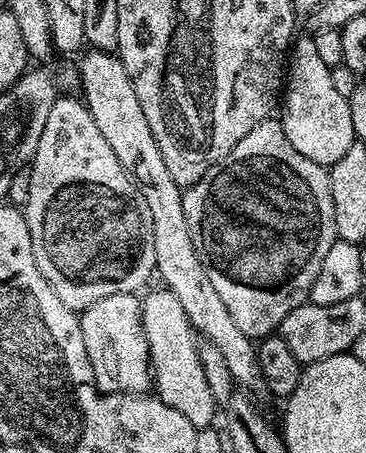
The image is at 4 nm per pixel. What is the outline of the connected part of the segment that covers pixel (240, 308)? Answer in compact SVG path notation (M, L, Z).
M271 116L265 118L260 124L256 124L256 128L252 128L252 132L248 132L248 136L244 136L244 140L240 140L240 144L236 144L236 148L232 148L232 152L228 152L226 159L218 163L213 170L204 172L204 176L200 176L196 184L185 187L182 199L184 200L184 217L188 220L188 232L192 232L192 244L196 244L200 264L204 264L204 272L208 272L208 280L212 280L220 300L224 300L228 312L232 312L232 320L236 323L236 328L240 328L240 332L244 332L244 336L252 340L261 340L273 335L281 327L284 316L288 316L292 308L301 306L309 299L310 289L316 280L316 272L320 272L320 264L324 264L324 256L328 256L328 248L332 248L332 244L338 238L329 169L313 163L307 156L296 152L296 149L288 142L288 137L285 136L281 121Z

